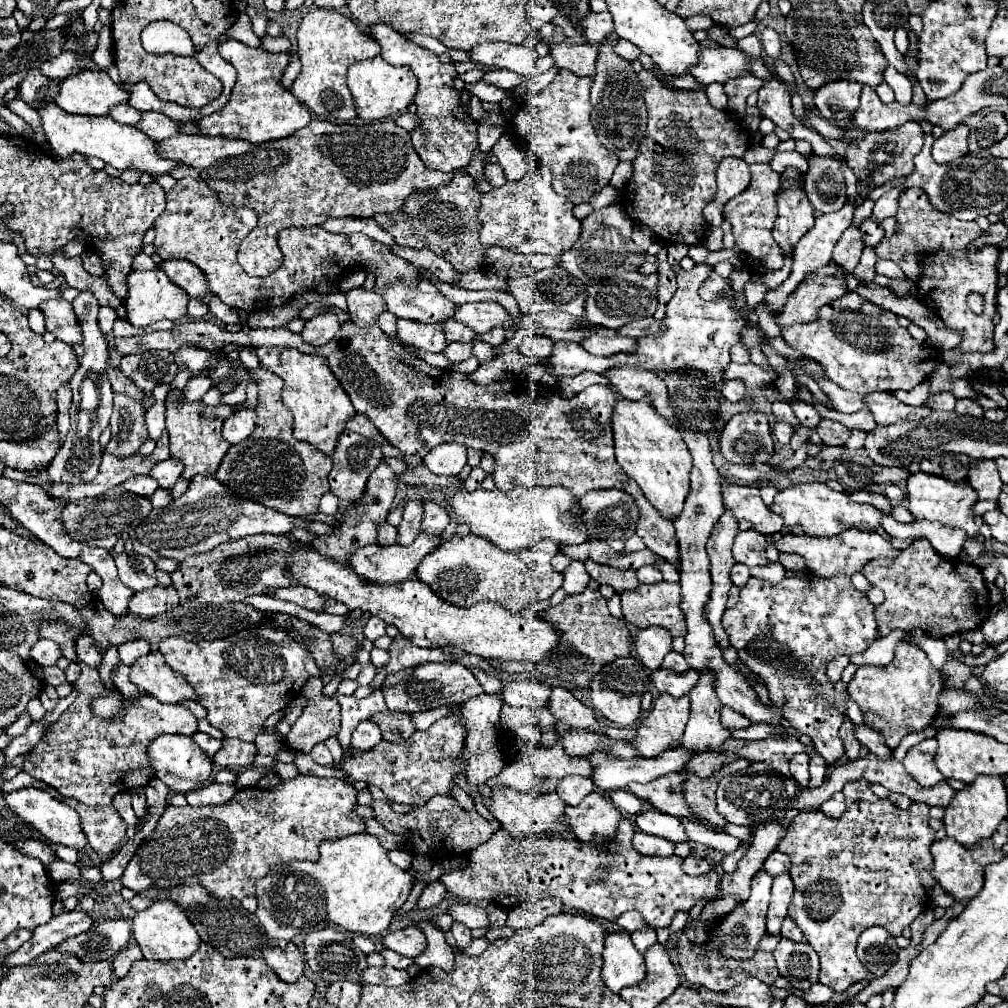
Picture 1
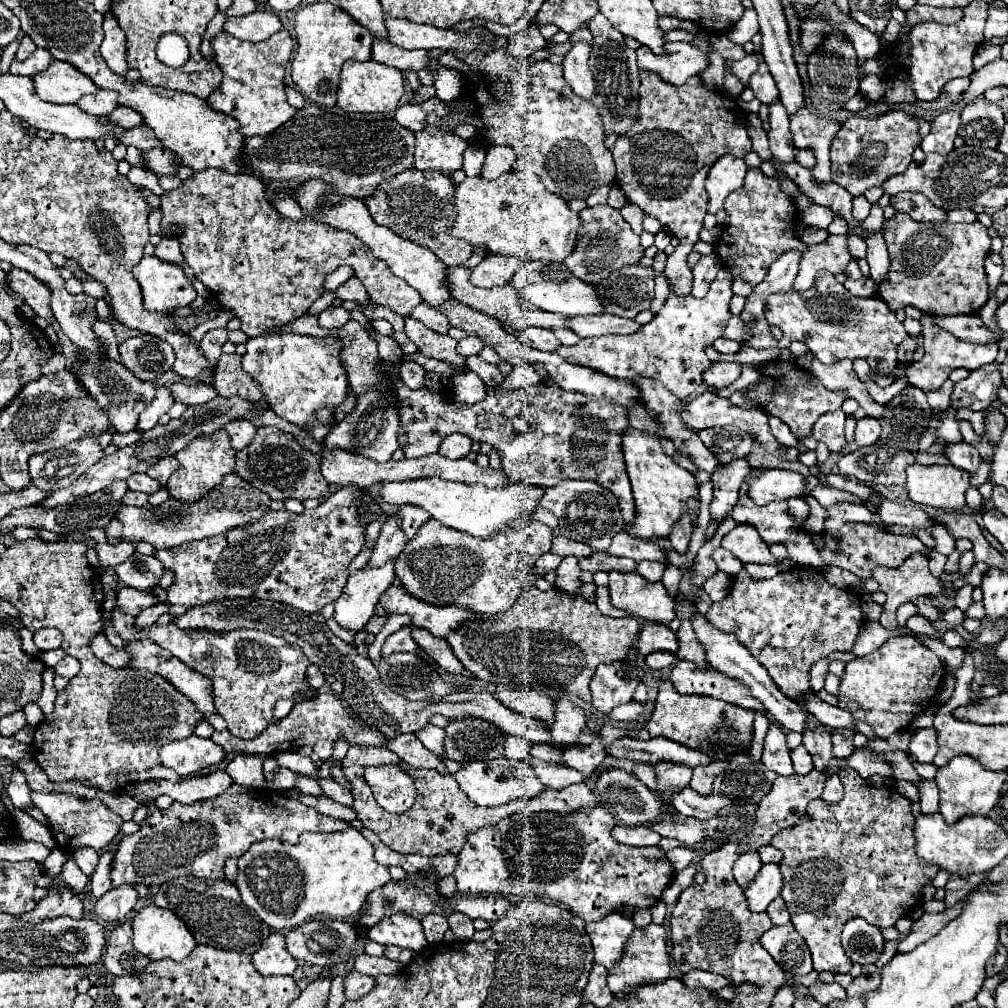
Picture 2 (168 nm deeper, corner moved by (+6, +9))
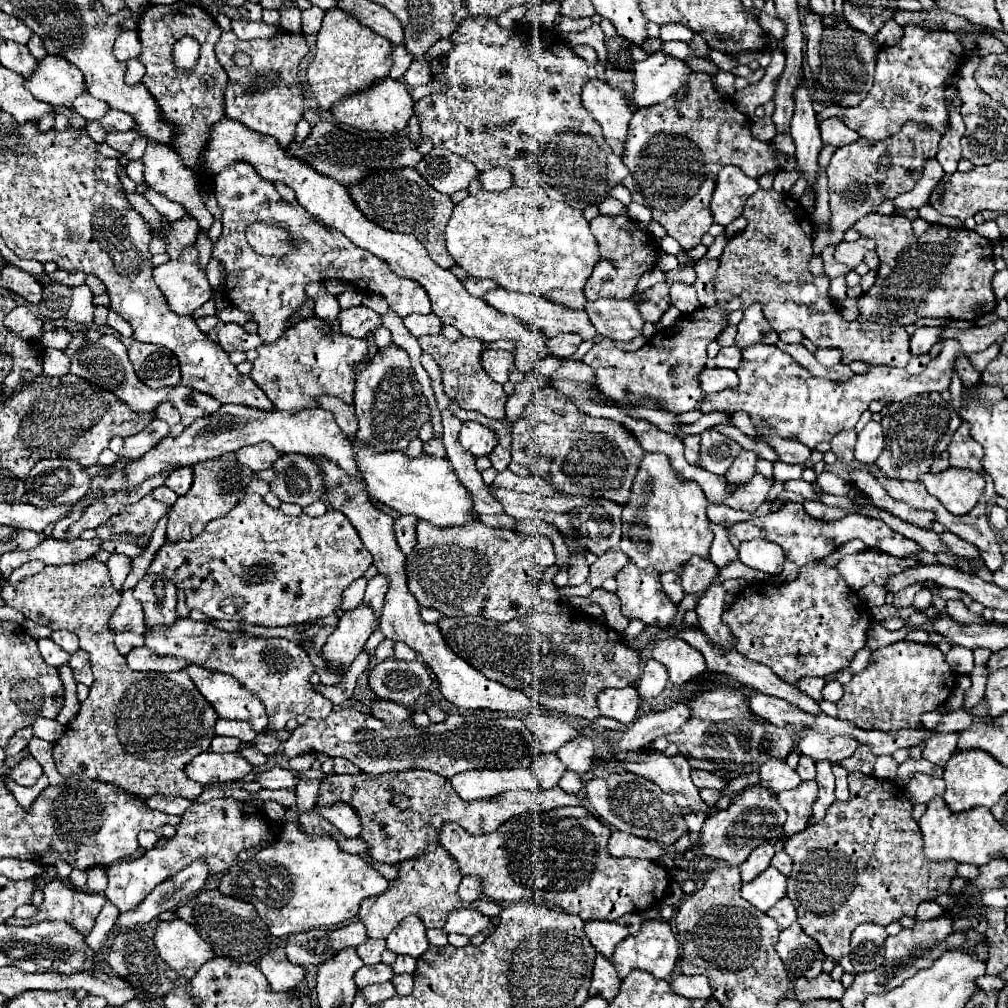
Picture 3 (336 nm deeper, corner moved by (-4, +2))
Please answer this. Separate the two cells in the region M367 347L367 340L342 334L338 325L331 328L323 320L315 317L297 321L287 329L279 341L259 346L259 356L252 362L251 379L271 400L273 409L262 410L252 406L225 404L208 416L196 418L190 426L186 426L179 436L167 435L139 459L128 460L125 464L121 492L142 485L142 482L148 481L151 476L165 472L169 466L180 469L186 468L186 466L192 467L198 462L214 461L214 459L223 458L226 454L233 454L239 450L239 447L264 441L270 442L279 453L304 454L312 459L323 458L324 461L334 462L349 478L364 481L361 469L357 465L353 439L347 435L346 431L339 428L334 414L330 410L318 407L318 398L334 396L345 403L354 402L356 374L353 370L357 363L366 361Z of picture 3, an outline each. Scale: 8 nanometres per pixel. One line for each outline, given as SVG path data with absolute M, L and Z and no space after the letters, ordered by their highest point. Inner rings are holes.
M311 317L294 323L279 341L259 346L259 356L252 362L250 376L271 400L273 409L286 411L292 415L318 407L318 398L321 396L334 396L345 403L352 403L356 384L356 374L353 370L357 363L366 361L367 347L367 340L346 336L341 333L338 325L331 328L323 320Z
M225 404L208 416L196 418L179 436L167 435L139 459L128 460L121 492L142 485L142 482L148 481L151 476L165 472L169 466L180 469L192 467L198 462L214 461L226 454L233 454L239 447L264 441L270 442L279 453L304 454L312 459L323 458L324 461L334 462L349 478L364 481L357 465L354 441L346 431L339 428L330 410L315 407L292 415L279 409L262 410L252 406Z

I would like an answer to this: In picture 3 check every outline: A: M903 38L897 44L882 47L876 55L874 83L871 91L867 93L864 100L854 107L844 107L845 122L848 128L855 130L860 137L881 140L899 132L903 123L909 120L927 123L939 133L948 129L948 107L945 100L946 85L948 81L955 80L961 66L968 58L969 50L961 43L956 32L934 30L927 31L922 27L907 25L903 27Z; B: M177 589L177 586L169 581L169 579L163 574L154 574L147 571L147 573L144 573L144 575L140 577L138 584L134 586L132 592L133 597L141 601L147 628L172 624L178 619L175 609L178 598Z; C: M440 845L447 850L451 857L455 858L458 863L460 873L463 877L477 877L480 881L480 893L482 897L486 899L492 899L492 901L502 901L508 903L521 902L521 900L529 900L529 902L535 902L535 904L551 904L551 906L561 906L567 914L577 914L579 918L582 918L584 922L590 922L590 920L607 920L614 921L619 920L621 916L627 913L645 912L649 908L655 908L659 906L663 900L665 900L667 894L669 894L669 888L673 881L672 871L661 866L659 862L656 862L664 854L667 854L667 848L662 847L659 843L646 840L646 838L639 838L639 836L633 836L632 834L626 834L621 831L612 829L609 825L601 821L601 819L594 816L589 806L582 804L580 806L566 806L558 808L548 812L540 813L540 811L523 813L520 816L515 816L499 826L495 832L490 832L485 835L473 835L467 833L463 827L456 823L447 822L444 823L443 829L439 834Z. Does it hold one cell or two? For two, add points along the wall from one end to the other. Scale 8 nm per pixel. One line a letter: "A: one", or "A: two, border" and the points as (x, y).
A: one
B: one
C: two, border (612, 829), (607, 843), (607, 849), (610, 853), (617, 857), (634, 856), (656, 860)

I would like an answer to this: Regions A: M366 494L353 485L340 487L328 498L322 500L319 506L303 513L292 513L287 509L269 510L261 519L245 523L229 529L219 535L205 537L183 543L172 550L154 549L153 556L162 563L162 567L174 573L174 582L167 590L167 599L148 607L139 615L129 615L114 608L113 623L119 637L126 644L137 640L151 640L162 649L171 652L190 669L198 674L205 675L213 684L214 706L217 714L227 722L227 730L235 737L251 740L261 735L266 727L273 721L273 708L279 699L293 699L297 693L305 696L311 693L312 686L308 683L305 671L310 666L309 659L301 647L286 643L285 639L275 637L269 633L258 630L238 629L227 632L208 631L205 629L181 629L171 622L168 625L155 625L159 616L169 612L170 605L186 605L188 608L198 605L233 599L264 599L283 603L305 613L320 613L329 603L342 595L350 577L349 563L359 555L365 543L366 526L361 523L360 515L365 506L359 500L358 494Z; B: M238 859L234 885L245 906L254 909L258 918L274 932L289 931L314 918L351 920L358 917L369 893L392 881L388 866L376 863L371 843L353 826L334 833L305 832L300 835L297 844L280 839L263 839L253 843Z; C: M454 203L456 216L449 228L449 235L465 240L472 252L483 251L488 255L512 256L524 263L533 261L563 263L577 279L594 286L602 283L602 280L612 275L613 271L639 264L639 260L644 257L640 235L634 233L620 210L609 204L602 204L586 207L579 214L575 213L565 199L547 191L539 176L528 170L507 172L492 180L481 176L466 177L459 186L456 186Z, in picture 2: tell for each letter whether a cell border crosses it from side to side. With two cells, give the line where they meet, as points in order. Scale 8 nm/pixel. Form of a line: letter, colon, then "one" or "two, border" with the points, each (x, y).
A: two, border (136, 616), (135, 627), (137, 629), (154, 624)
B: one
C: two, border (578, 214), (580, 227), (577, 231), (573, 250), (563, 262)

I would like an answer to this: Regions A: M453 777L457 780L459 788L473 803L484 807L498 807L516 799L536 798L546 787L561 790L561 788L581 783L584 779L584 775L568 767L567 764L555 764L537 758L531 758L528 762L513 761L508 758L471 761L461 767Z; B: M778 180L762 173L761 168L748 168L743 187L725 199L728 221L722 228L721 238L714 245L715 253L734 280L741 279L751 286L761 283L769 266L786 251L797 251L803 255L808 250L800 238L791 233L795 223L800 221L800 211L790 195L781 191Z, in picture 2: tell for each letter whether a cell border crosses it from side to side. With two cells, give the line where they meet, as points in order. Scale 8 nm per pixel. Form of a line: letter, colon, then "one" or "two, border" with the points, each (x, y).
A: two, border (528, 762), (534, 771), (534, 775), (545, 787)
B: one

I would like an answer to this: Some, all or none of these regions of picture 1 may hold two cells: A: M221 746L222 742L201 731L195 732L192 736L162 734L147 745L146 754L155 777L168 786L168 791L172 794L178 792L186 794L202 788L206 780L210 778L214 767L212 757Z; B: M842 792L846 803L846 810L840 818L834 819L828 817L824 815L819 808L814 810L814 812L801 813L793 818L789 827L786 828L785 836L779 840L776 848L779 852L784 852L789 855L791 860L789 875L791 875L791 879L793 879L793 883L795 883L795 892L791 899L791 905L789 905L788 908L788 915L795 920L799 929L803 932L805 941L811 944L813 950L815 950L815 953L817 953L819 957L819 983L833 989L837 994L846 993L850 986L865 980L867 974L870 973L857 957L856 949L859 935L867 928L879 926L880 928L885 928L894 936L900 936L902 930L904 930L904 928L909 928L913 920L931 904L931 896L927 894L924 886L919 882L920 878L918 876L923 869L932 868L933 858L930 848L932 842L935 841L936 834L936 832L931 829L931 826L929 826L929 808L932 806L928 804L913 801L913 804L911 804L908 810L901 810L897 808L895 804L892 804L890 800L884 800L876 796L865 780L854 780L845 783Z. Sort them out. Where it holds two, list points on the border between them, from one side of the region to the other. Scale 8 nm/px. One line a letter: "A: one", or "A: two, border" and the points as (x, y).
A: two, border (191, 736), (192, 741), (211, 757)
B: one

